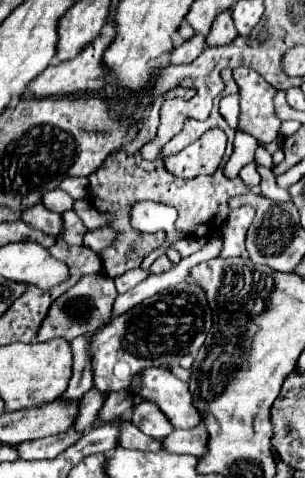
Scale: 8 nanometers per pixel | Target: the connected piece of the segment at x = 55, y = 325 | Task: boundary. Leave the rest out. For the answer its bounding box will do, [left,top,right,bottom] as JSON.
[37,276,117,342]

